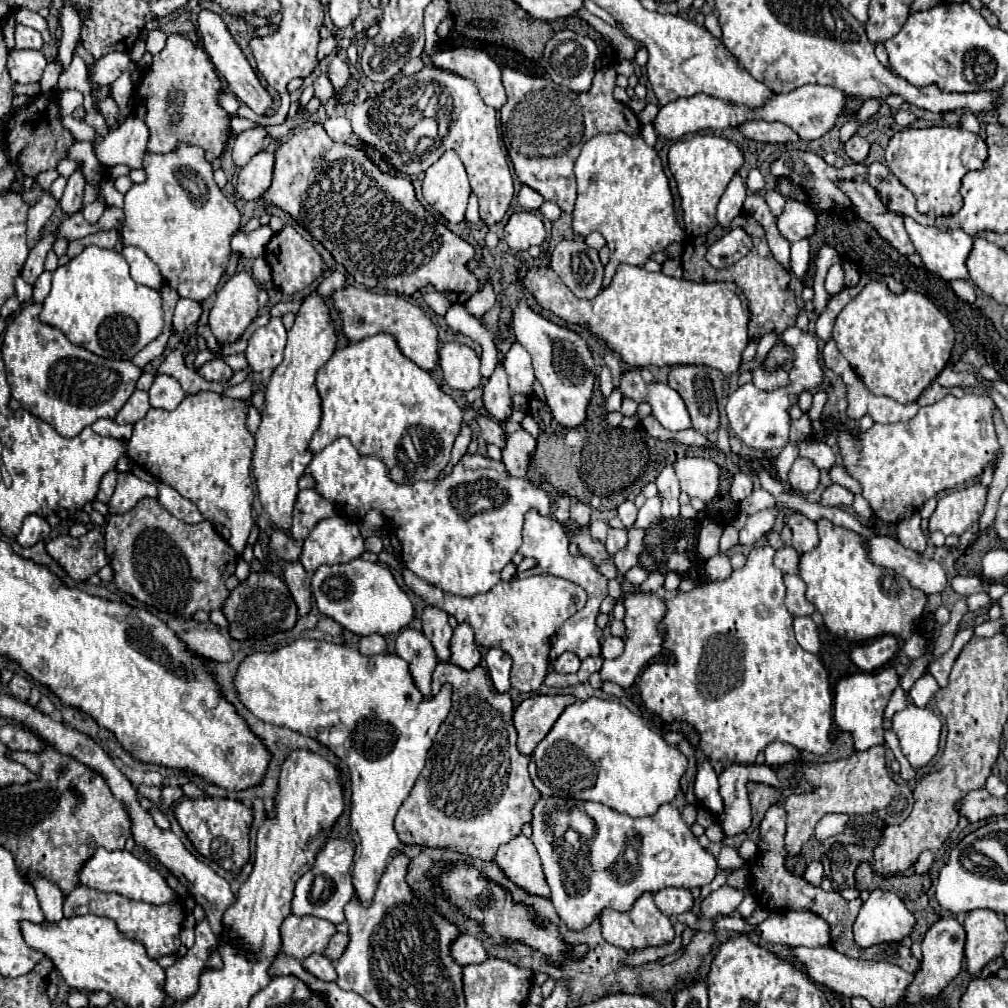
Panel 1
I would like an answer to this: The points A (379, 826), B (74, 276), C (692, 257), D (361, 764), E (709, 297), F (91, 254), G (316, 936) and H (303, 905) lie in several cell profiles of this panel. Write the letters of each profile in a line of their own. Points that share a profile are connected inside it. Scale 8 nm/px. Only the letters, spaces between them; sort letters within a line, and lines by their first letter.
A D
B F
C
E
G
H

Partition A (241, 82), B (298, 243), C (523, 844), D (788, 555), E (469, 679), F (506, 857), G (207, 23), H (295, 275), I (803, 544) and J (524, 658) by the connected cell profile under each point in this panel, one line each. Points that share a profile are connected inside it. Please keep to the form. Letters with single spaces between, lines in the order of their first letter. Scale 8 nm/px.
A G
B H
C F
D
E
I
J

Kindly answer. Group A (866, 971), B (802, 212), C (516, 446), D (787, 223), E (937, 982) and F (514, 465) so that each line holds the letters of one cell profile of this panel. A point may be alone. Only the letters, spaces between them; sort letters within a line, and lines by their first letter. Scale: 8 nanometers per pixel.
A
B D
C F
E

